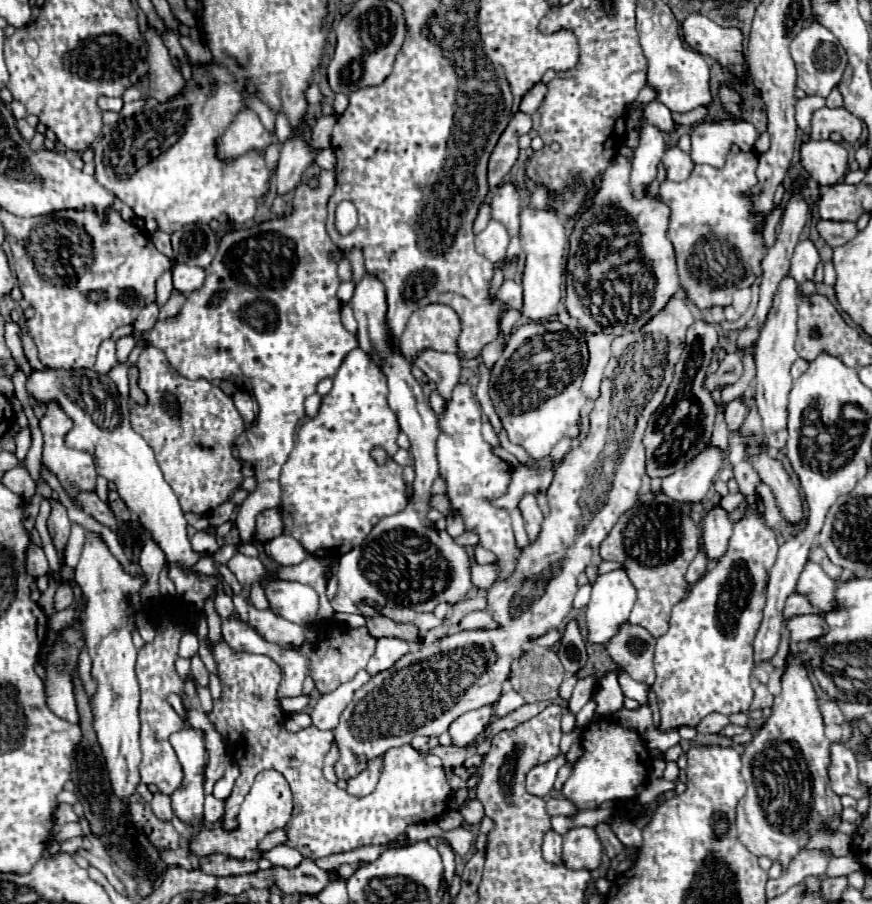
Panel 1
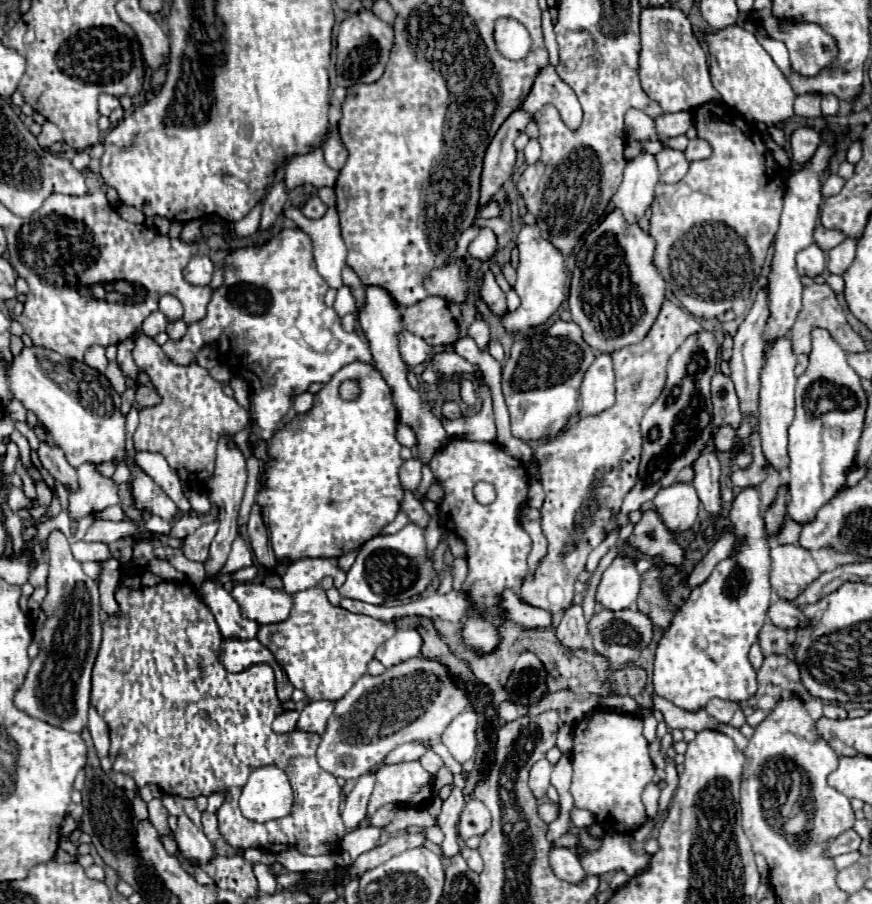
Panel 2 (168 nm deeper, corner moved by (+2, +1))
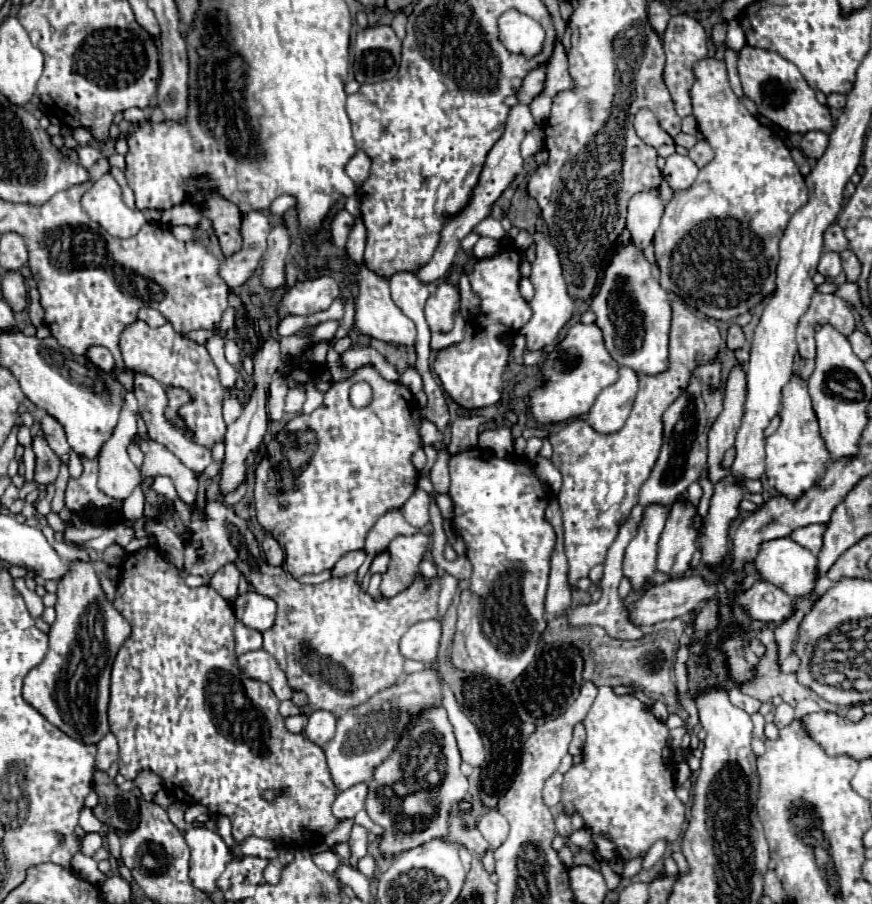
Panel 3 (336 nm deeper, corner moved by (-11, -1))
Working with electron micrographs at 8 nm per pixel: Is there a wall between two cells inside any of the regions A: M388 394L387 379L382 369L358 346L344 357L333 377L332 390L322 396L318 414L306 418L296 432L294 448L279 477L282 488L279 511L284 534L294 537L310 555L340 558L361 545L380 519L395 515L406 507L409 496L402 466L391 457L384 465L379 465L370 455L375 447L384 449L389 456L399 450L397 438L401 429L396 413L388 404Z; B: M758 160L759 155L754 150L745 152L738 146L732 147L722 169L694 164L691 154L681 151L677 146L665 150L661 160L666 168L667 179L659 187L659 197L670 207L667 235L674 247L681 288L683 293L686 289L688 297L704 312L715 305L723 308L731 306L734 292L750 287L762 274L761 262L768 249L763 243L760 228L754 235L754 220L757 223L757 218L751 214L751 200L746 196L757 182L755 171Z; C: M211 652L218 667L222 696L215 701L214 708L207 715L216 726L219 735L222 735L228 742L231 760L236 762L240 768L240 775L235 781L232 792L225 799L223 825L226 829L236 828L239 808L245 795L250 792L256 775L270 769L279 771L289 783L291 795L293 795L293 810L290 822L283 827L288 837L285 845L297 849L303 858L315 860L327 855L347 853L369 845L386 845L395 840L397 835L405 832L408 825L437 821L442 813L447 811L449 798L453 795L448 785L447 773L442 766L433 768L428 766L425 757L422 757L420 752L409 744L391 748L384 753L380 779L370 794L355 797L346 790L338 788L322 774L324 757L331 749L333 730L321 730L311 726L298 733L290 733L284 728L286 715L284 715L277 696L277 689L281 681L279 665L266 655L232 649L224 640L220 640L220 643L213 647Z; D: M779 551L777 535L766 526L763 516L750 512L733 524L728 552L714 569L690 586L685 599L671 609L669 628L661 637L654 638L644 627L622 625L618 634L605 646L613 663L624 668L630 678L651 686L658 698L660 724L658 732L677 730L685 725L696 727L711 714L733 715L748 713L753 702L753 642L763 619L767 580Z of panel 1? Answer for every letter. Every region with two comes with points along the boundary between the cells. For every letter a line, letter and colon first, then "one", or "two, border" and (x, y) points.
A: one
B: two, border (695, 164), (689, 175), (683, 180), (667, 179)
C: one
D: two, border (657, 638), (653, 657), (655, 679), (652, 686)

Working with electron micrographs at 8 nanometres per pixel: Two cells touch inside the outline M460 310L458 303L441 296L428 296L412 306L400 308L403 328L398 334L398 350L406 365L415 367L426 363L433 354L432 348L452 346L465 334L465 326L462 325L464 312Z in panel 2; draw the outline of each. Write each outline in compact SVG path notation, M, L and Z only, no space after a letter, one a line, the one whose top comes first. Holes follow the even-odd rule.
M428 296L412 306L400 308L403 328L422 338L432 348L452 346L465 334L458 303Z
M406 328L400 329L398 334L398 350L400 357L403 358L406 365L418 366L430 359L433 351L428 343L422 338L417 338Z

